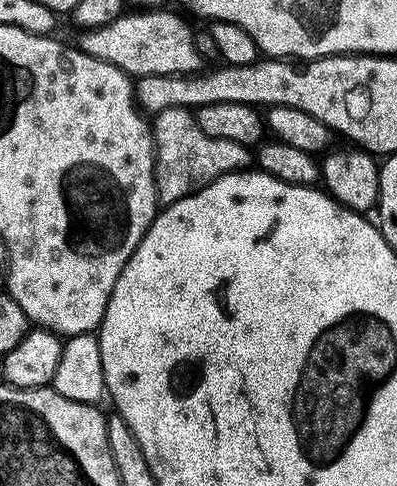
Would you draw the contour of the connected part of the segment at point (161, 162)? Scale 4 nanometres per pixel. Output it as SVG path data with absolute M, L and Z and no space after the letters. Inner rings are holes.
M173 107L153 120L156 148L156 181L159 204L179 203L200 194L208 185L225 175L236 175L247 170L252 163L252 151L232 141L220 141L204 133L199 116L185 107Z

